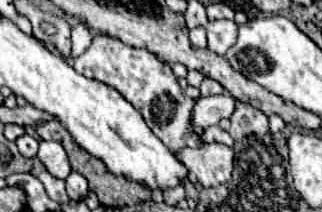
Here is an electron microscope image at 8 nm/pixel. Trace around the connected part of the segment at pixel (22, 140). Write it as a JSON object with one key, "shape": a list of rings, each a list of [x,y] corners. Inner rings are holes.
{"shape":[[[24,134],[24,136],[16,138],[16,146],[18,146],[18,150],[20,150],[20,154],[22,154],[22,156],[32,158],[32,156],[36,154],[38,140],[36,140],[36,138],[32,138],[32,136],[28,136],[28,134]]]}

